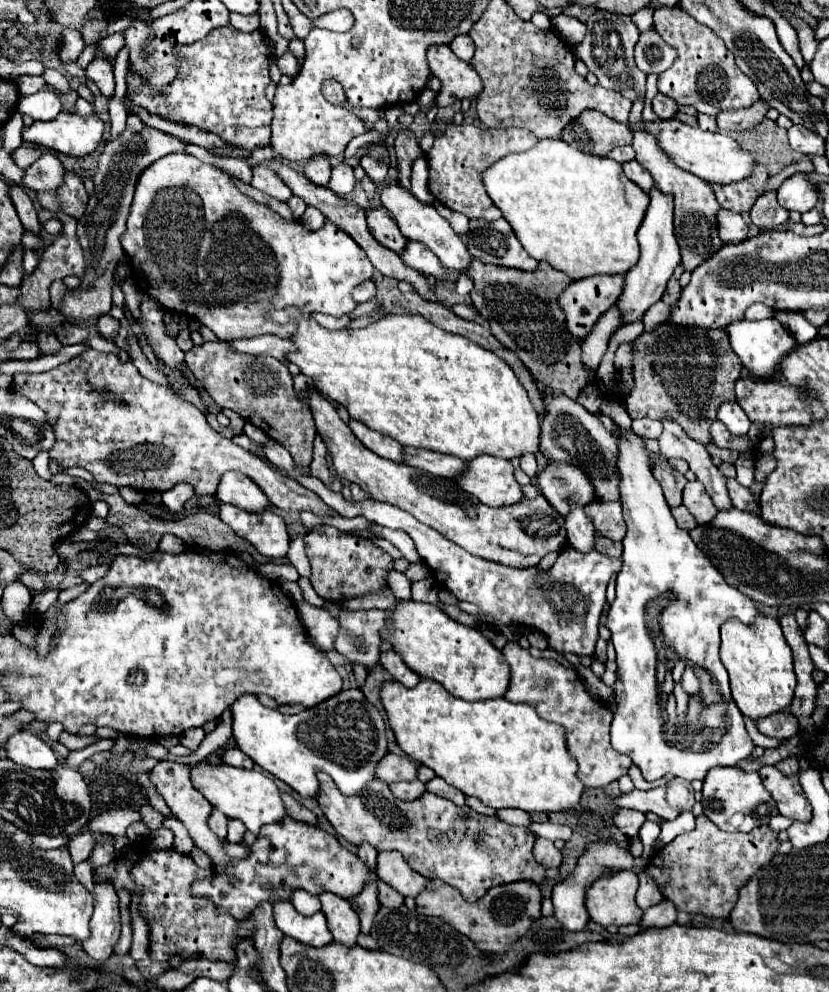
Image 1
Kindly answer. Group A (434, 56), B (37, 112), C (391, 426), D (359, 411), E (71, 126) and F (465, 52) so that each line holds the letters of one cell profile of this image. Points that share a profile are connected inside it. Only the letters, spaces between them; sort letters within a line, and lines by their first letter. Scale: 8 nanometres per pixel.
A
B
C D
E
F

